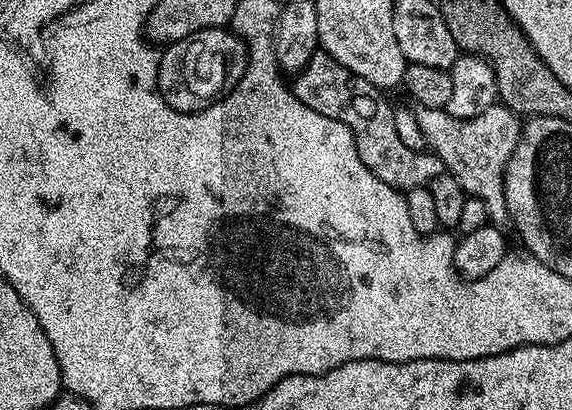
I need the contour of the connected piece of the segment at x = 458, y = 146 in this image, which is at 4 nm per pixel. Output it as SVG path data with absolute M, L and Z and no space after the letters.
M496 103L488 107L480 115L476 115L467 121L456 119L445 109L414 109L416 123L420 123L420 131L424 131L424 137L429 152L434 153L450 168L450 174L458 180L467 197L475 197L484 203L487 218L494 223L505 222L508 217L506 210L506 165L512 159L512 155L518 146L518 140L522 138L523 122L519 114L512 112L507 105Z

